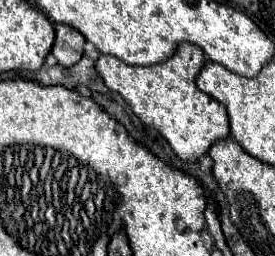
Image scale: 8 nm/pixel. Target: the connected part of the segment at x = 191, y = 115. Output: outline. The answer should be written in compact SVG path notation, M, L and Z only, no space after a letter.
M181 44L177 54L157 66L129 66L105 54L97 60L97 72L105 80L105 86L119 92L137 118L161 132L173 152L189 162L199 162L217 140L229 138L227 110L195 86L195 78L203 66L205 54L193 44Z

